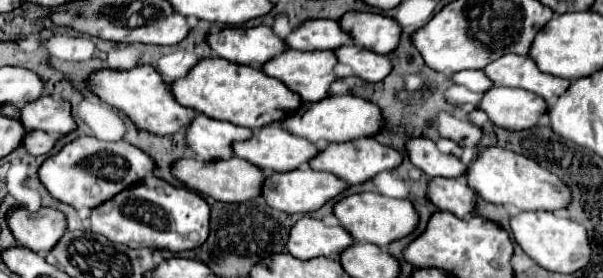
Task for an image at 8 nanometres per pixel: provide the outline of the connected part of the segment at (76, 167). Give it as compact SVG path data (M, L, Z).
M77 137L59 153L49 155L37 175L43 187L57 199L77 211L89 211L123 189L139 183L153 169L153 161L137 147L125 141L101 141L97 137Z

